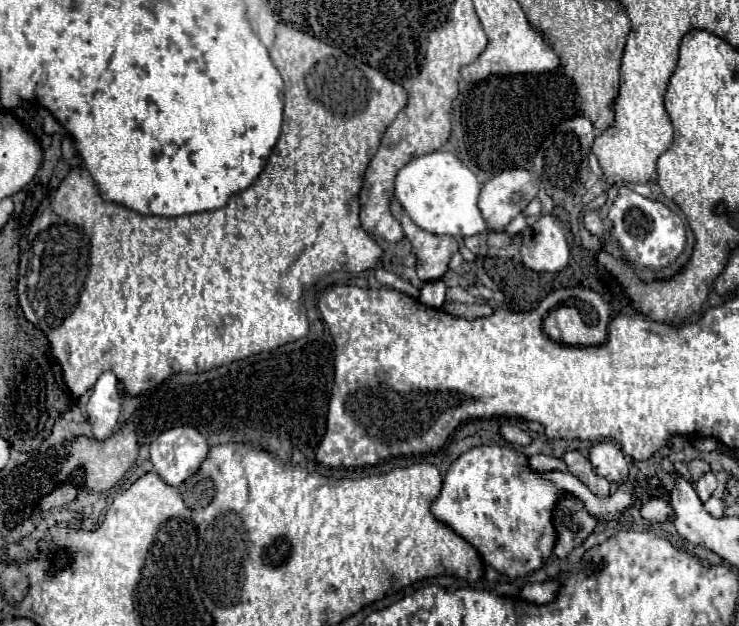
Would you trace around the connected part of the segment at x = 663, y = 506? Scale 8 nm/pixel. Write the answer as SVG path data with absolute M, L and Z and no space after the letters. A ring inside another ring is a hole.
M651 498L649 502L643 504L641 516L649 522L673 522L675 512L667 500L661 498Z

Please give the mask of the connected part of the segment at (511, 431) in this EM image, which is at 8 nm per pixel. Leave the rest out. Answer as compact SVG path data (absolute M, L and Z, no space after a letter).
M507 424L501 428L501 436L511 442L511 444L517 444L517 446L529 446L531 444L531 436L527 432L523 432L521 428L513 426L513 424Z

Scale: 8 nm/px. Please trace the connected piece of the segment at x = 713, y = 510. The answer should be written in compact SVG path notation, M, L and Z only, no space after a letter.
M709 498L706 502L704 502L704 508L711 516L715 516L715 518L721 518L723 516L723 502L719 500L719 498Z

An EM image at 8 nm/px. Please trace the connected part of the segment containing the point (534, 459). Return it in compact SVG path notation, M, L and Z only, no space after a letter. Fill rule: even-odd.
M539 454L539 456L531 456L529 462L531 462L531 468L535 472L549 472L549 470L561 470L561 472L565 472L567 470L567 464L561 458L553 458L553 456Z

